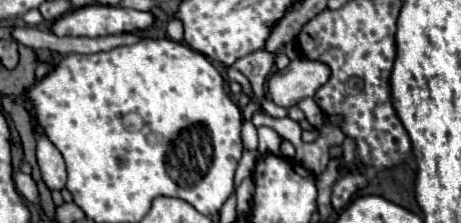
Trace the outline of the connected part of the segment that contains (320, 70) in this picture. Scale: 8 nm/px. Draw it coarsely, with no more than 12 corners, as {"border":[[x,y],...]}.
{"border":[[294,59],[268,77],[270,99],[292,107],[330,77],[324,63]]}

